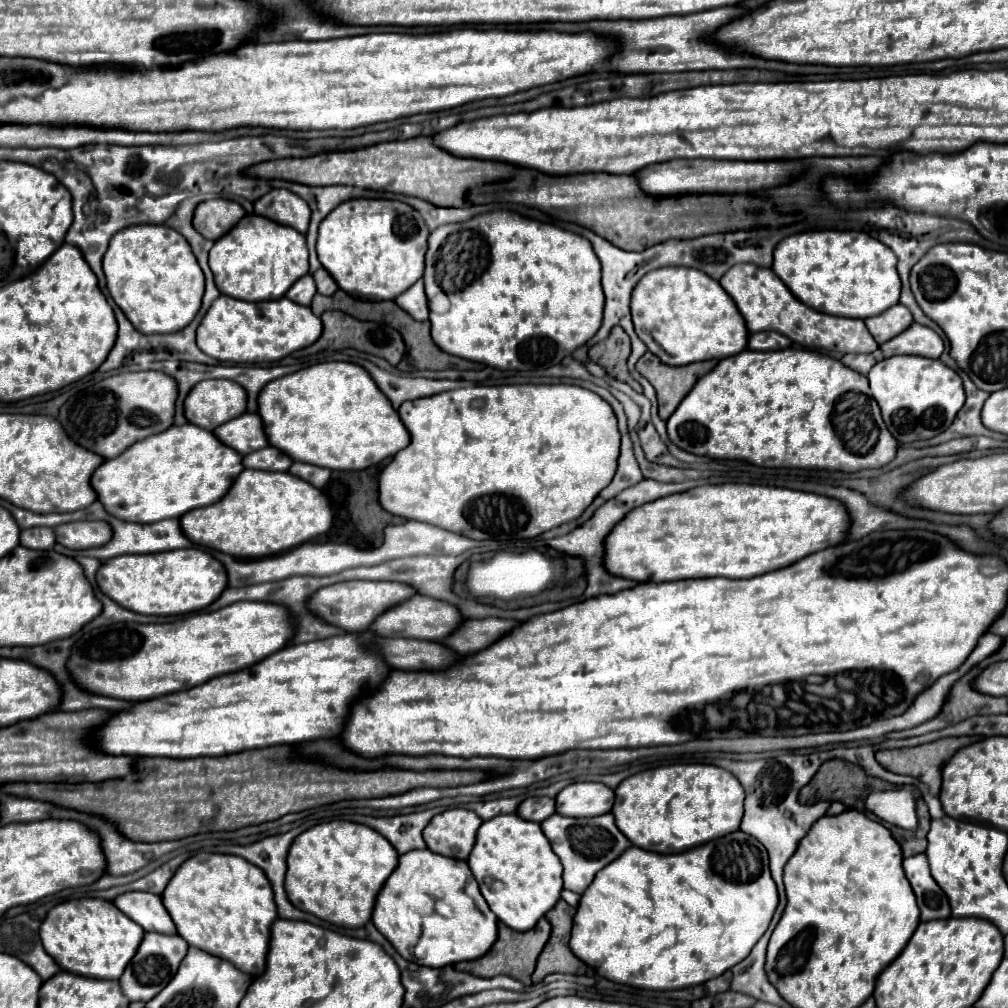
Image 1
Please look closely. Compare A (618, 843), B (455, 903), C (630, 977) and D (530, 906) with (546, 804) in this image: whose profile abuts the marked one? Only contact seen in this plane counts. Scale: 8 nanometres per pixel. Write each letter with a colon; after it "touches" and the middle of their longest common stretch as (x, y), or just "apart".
A: touches (548, 817)
B: apart
C: apart
D: touches (526, 819)

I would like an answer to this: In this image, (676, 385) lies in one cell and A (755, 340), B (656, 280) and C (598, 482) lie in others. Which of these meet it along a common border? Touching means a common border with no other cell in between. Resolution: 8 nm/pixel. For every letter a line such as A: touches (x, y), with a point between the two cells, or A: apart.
A: apart
B: touches (673, 365)
C: apart

